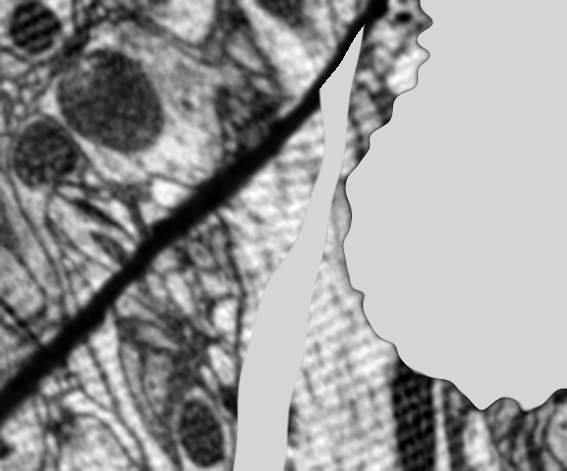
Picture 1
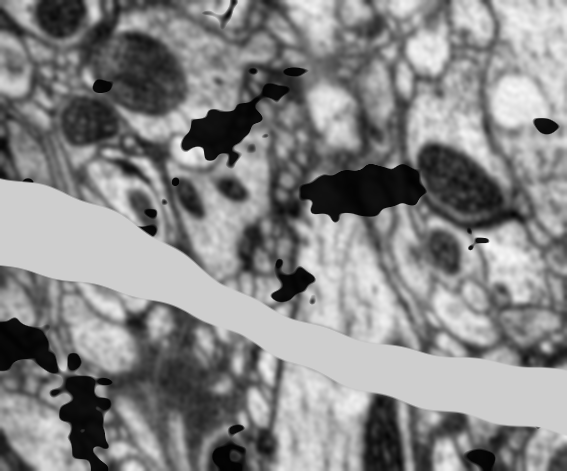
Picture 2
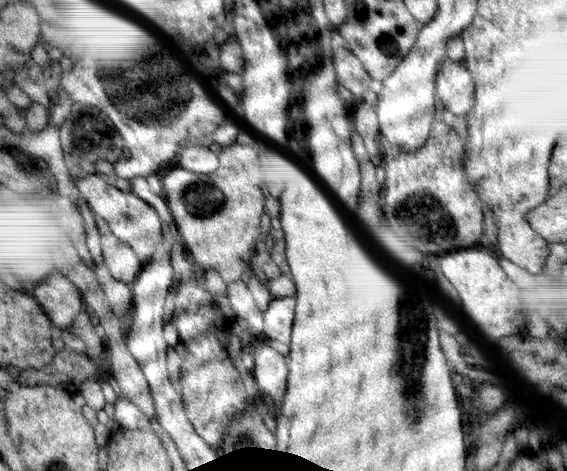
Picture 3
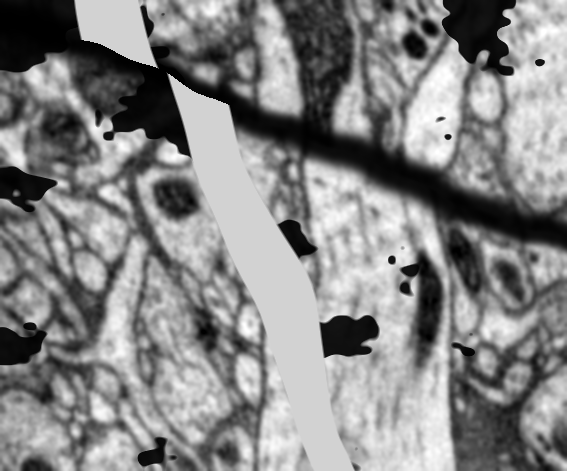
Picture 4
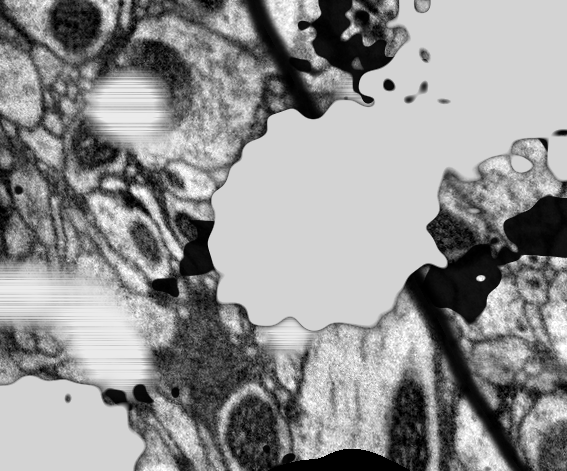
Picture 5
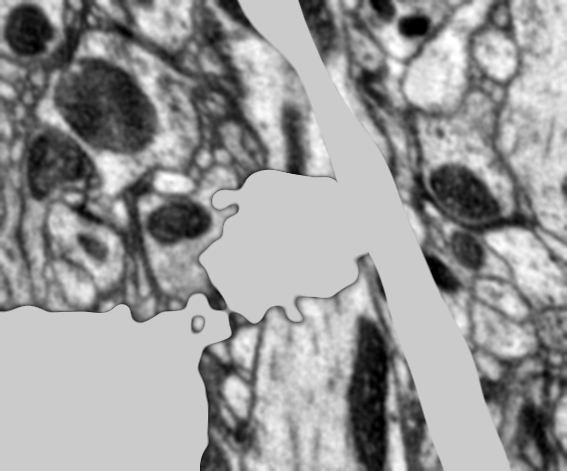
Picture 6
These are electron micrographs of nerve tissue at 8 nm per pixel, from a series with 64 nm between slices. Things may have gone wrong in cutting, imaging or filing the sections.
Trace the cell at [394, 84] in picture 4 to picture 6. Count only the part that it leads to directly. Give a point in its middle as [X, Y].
[365, 52]

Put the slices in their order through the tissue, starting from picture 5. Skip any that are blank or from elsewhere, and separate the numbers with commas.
5, 2, 1, 6, 3, 4

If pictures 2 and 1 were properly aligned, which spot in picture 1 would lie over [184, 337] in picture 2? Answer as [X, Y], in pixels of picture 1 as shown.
[142, 293]

